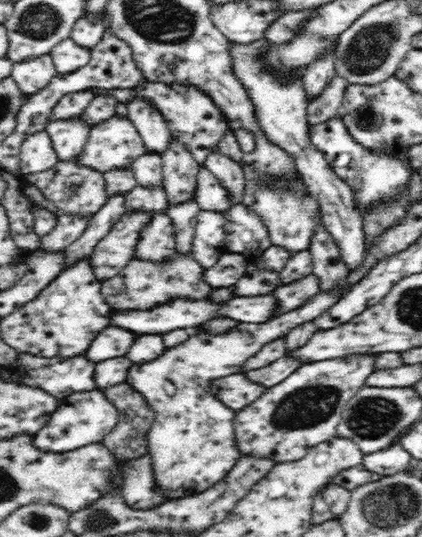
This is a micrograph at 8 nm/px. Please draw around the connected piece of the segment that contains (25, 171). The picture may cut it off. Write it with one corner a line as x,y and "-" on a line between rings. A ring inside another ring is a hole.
45,130
31,134
22,143
18,157
20,178
23,178
24,181
30,174
54,168
56,162
59,161
51,138

